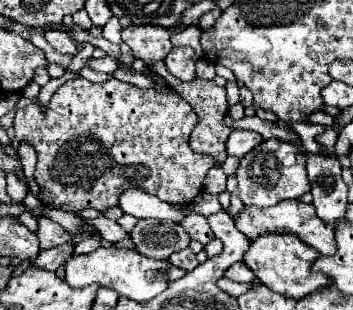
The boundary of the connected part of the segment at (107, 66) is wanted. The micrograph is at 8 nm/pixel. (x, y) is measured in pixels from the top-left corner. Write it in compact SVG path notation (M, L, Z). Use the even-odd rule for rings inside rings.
M106 55L106 57L102 57L102 59L90 59L90 61L88 61L88 67L94 69L94 71L102 71L102 73L112 75L112 73L118 69L118 59L114 59L114 57L110 57L110 55Z

